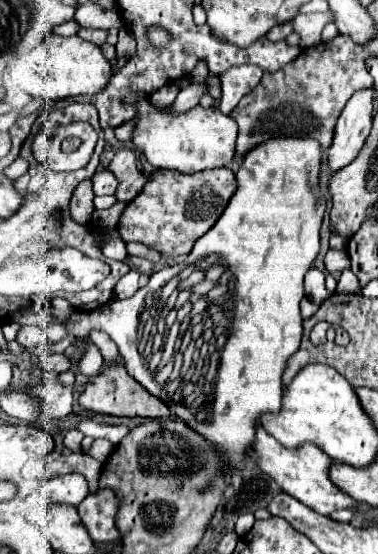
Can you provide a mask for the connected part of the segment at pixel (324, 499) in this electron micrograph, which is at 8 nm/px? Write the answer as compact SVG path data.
M262 427L256 429L256 441L254 441L254 449L250 453L250 457L256 457L258 467L270 475L284 493L296 497L300 503L304 503L306 507L314 509L320 515L330 515L336 509L350 509L354 511L354 517L362 517L362 509L360 503L350 499L346 493L342 493L328 477L330 467L332 467L332 459L326 457L326 453L322 453L318 447L314 445L304 445L300 449L284 449L272 435L268 435Z

